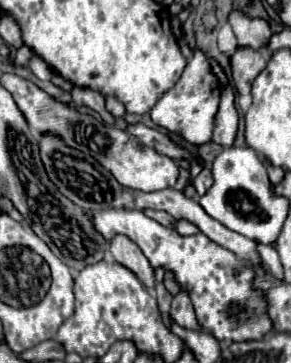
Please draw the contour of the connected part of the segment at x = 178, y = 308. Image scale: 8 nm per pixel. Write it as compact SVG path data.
M180 288L180 292L172 298L170 318L186 330L202 330L202 326L198 324L198 318L194 316L194 306L190 304L190 296L184 288Z

